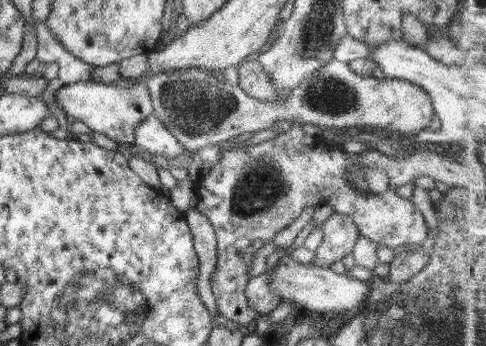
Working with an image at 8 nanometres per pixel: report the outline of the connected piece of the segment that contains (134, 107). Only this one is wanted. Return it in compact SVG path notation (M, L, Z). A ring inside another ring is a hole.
M95 81L64 84L55 99L69 120L83 122L90 131L106 134L119 144L135 144L135 127L154 113L150 93L143 82L130 88Z

